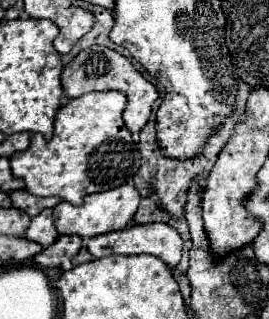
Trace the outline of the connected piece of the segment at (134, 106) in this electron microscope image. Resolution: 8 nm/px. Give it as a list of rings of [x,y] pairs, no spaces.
[[[92,45],[88,49],[82,49],[64,67],[64,71],[62,71],[62,89],[64,89],[64,95],[68,99],[80,97],[80,95],[90,93],[90,91],[110,91],[110,89],[122,91],[128,97],[128,105],[126,105],[126,111],[124,111],[124,123],[132,133],[138,133],[146,125],[146,121],[150,117],[150,111],[152,111],[152,103],[158,99],[156,87],[150,81],[146,81],[134,69],[130,59],[126,59],[118,51],[108,49],[104,45]]]

